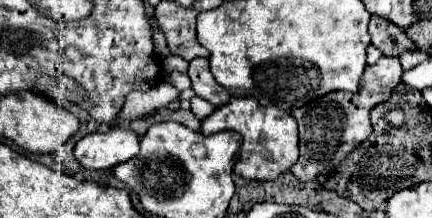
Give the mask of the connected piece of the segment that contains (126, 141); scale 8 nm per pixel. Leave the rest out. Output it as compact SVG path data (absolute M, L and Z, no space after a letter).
M109 129L85 135L75 145L75 159L85 169L111 169L139 153L139 139L131 129Z

